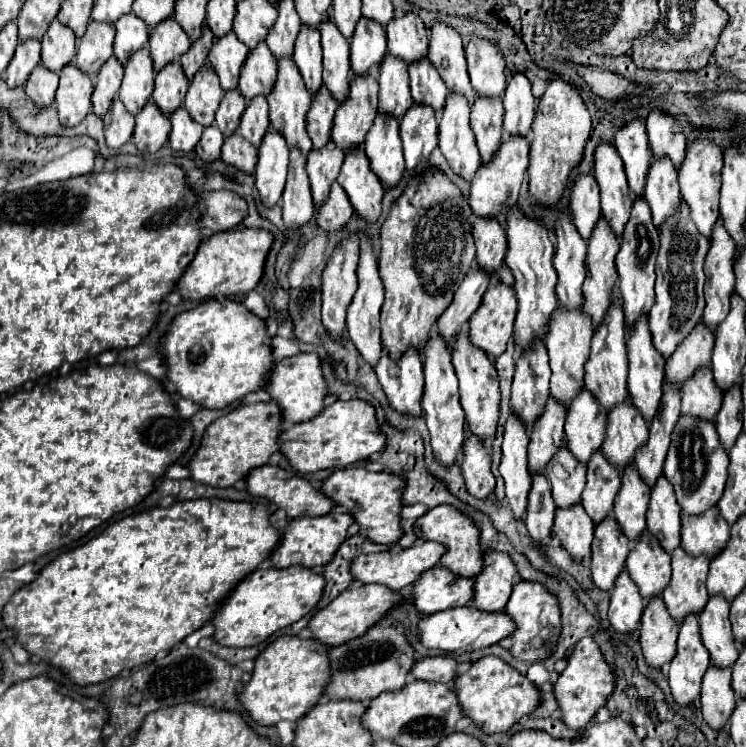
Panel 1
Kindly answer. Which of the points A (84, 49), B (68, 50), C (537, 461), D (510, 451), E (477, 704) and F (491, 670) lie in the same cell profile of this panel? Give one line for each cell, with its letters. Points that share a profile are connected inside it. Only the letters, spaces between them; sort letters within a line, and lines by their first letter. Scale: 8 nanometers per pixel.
A
B
C
D
E F

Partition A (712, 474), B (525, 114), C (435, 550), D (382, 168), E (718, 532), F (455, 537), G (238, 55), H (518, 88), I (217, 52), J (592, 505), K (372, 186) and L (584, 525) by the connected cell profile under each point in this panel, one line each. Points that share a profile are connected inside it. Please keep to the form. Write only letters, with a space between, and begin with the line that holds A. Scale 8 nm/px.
A
B H
C
D
E
F
G I
J
K
L

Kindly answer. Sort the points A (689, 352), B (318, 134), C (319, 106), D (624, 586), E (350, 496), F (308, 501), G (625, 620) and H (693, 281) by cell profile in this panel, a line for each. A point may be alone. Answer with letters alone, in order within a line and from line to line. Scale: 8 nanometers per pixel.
A
B C
D G
E
F
H

